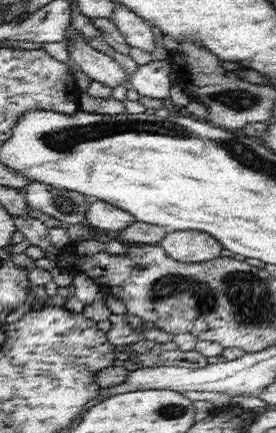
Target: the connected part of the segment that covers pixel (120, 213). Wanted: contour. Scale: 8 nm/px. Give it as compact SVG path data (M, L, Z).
M92 199L86 210L87 223L90 227L101 230L122 231L136 219L128 211L121 210L111 203Z

